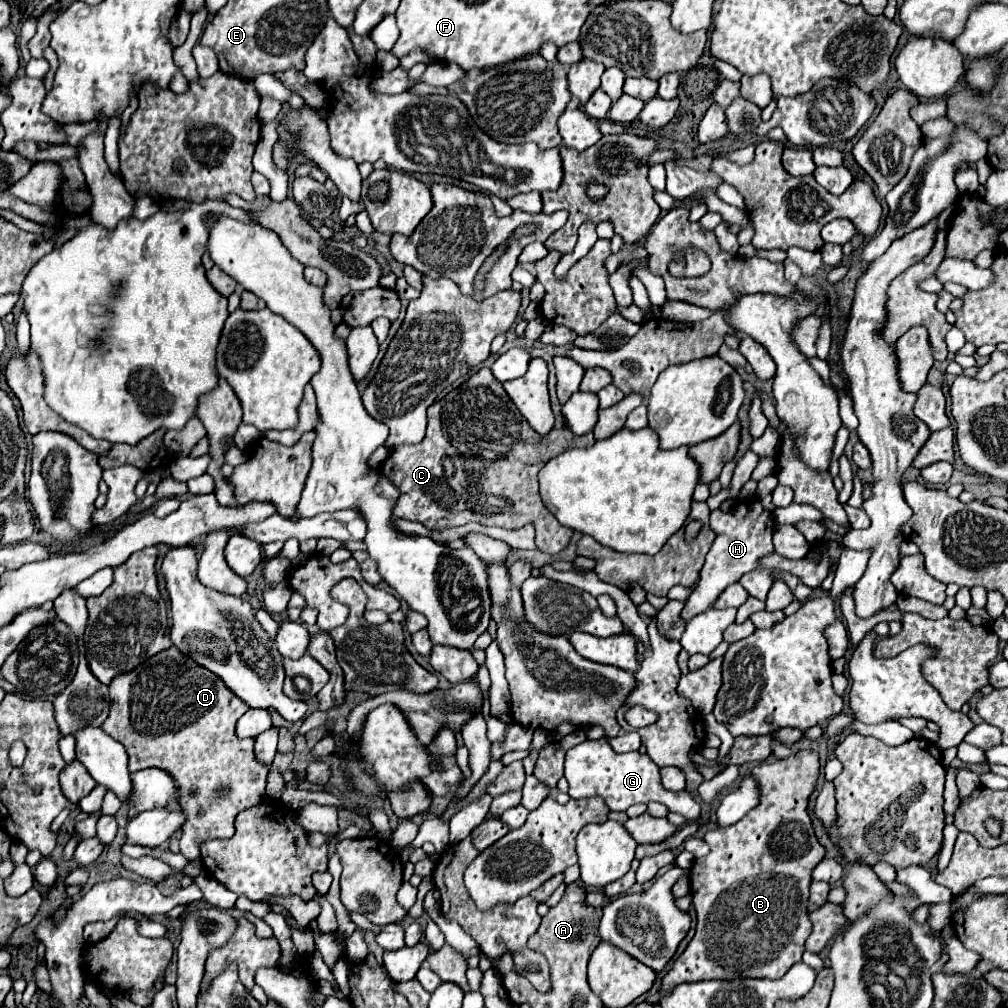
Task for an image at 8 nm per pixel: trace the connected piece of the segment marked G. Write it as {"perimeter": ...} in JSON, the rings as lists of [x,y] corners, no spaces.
{"perimeter":[[[586,739],[576,747],[566,751],[566,773],[564,777],[570,783],[568,795],[572,799],[582,797],[602,797],[612,811],[626,811],[634,803],[658,801],[670,811],[684,815],[686,819],[700,819],[700,805],[688,791],[672,793],[660,785],[660,767],[650,761],[648,755],[638,751],[616,753],[608,739]]]}

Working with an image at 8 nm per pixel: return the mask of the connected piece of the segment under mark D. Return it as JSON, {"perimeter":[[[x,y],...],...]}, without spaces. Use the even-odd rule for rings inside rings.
{"perimeter":[[[170,647],[160,651],[144,665],[138,665],[132,673],[114,677],[110,681],[110,699],[110,715],[102,723],[102,729],[126,747],[128,769],[138,771],[146,767],[160,767],[172,773],[180,785],[180,805],[186,815],[180,837],[180,853],[186,859],[200,859],[200,845],[204,841],[232,837],[236,815],[264,801],[270,769],[254,759],[254,739],[240,739],[236,735],[236,721],[248,710],[248,705],[244,705],[240,697],[234,697],[220,677],[202,665],[196,665],[190,657],[184,657],[180,649]]]}

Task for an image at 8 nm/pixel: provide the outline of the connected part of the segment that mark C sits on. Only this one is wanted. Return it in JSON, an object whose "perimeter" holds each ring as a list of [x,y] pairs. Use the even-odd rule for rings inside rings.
{"perimeter":[[[482,367],[482,369],[478,369],[466,383],[462,383],[458,389],[452,389],[446,397],[442,397],[440,401],[436,401],[436,403],[432,403],[432,405],[428,407],[428,429],[426,429],[426,437],[422,439],[422,443],[418,443],[418,445],[402,445],[400,449],[392,451],[392,453],[388,455],[388,459],[382,463],[382,473],[384,473],[396,487],[400,487],[400,499],[398,499],[398,503],[396,503],[396,507],[394,507],[394,517],[398,517],[398,519],[418,521],[418,523],[426,525],[428,529],[460,527],[460,525],[466,525],[466,523],[472,523],[472,521],[476,521],[476,523],[480,523],[480,525],[496,525],[496,527],[504,527],[504,529],[518,529],[518,527],[524,527],[526,523],[532,523],[532,525],[536,527],[536,545],[538,545],[538,549],[544,551],[544,553],[560,553],[562,549],[568,547],[568,543],[570,543],[570,539],[572,539],[572,535],[574,535],[576,531],[560,525],[560,521],[558,521],[552,513],[548,513],[548,509],[544,507],[544,503],[542,503],[542,499],[540,499],[540,493],[538,493],[538,473],[540,473],[542,465],[548,463],[552,457],[558,457],[560,453],[564,453],[564,451],[568,451],[568,449],[572,449],[572,447],[576,447],[576,445],[578,445],[578,447],[592,447],[594,441],[596,441],[596,439],[594,439],[592,433],[582,435],[582,437],[580,437],[580,435],[576,437],[576,435],[574,435],[570,429],[566,429],[566,427],[564,427],[564,429],[552,429],[546,437],[538,435],[538,433],[528,425],[528,421],[522,417],[522,413],[520,413],[518,407],[512,403],[512,399],[508,397],[508,393],[502,389],[502,383],[496,381],[496,377],[492,375],[490,369]]]}

